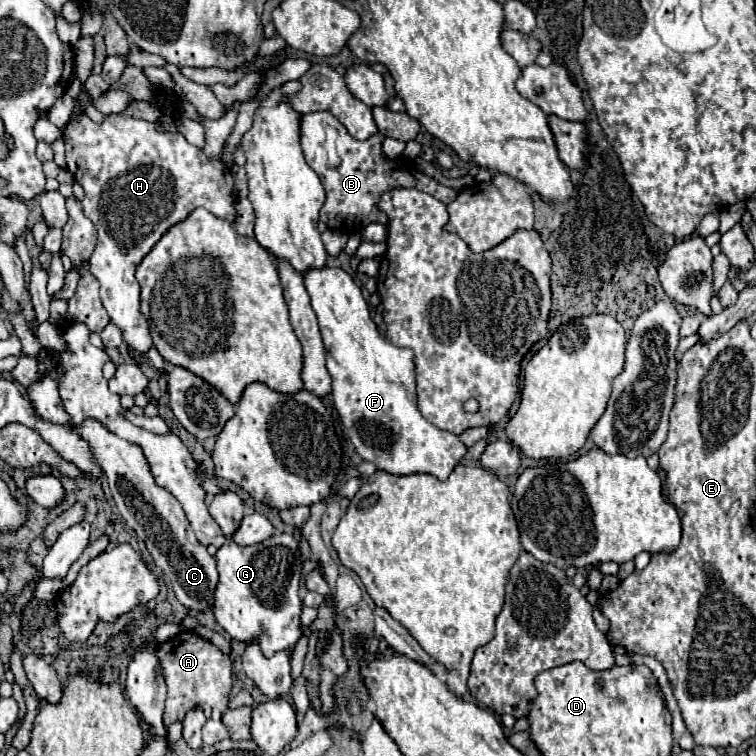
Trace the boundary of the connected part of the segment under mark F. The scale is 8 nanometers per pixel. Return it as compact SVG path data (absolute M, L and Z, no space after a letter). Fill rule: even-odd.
M321 267L321 269L305 269L303 283L311 297L313 311L319 321L319 331L323 337L323 345L327 351L327 369L333 377L333 403L339 411L345 431L355 445L357 453L373 463L377 469L383 469L393 475L411 475L411 473L429 473L437 479L447 479L449 473L459 465L467 447L459 441L457 435L449 431L441 431L431 425L417 409L415 403L415 361L413 351L391 345L385 337L379 335L371 315L367 301L361 295L361 289L355 285L349 273L337 267Z

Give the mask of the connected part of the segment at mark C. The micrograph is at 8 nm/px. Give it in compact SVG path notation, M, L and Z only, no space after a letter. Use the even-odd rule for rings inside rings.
M85 419L81 423L79 435L93 449L93 457L97 457L97 463L101 465L109 481L117 511L125 519L127 527L139 539L143 539L155 565L173 587L177 601L189 609L213 609L213 591L219 579L215 559L207 553L205 545L197 541L179 501L167 489L161 489L153 481L153 475L149 473L149 463L145 461L141 449L117 437L115 433L109 433L105 425L93 419Z

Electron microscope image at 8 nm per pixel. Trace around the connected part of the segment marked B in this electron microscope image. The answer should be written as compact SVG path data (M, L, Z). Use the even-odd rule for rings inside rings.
M327 111L303 115L303 119L301 119L301 147L303 147L307 163L321 177L321 183L327 191L327 201L321 209L321 221L325 221L329 225L329 229L341 229L343 233L355 233L355 231L361 231L365 225L375 223L375 221L386 225L387 215L381 213L375 207L375 203L379 201L381 193L385 193L389 189L395 189L395 187L421 189L425 193L433 195L435 199L439 199L445 205L451 203L457 197L457 193L451 187L445 187L445 185L437 183L433 177L421 173L411 161L405 159L405 163L403 163L401 159L397 159L397 163L395 163L395 159L387 159L381 151L383 139L385 139L383 133L375 133L373 137L369 137L365 141L357 141ZM325 127L333 127L335 131L339 131L339 139L337 139L339 163L331 163L327 153L321 147L323 145L321 129L325 129Z

